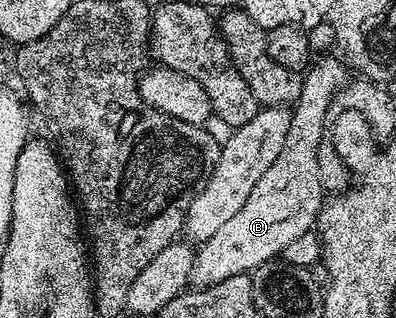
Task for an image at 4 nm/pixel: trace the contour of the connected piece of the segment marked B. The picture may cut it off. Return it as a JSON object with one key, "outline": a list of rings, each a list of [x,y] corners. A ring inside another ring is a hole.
{"outline":[[[333,55],[317,58],[303,72],[302,93],[291,108],[290,129],[286,129],[282,153],[278,153],[274,165],[262,173],[262,181],[254,185],[250,197],[246,197],[246,205],[242,205],[242,209],[238,209],[238,213],[234,213],[234,217],[214,233],[214,237],[199,244],[192,262],[190,283],[193,288],[209,287],[218,281],[226,281],[226,277],[249,274],[258,265],[283,256],[290,241],[298,241],[302,233],[315,228],[316,216],[326,195],[318,177],[316,150],[326,137],[326,120],[333,108],[336,92],[346,82],[345,64]]]}

